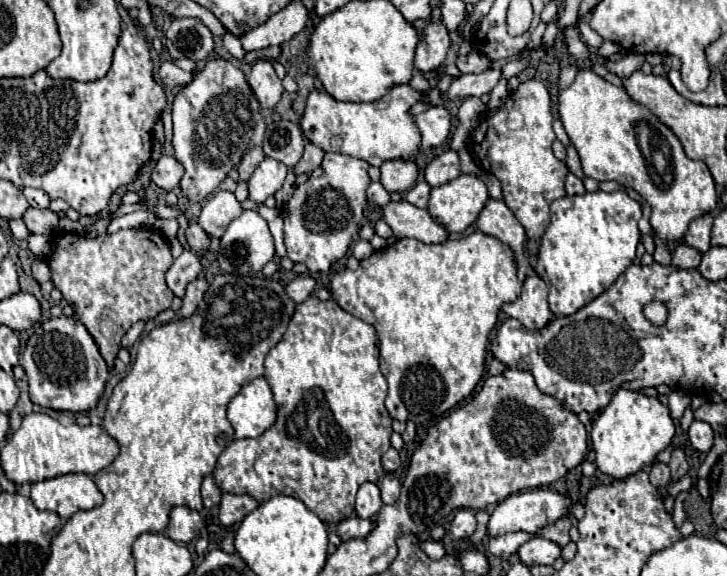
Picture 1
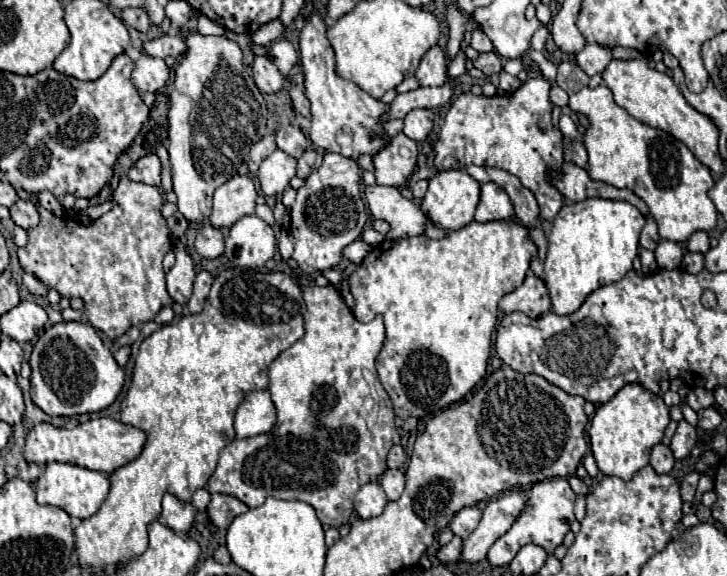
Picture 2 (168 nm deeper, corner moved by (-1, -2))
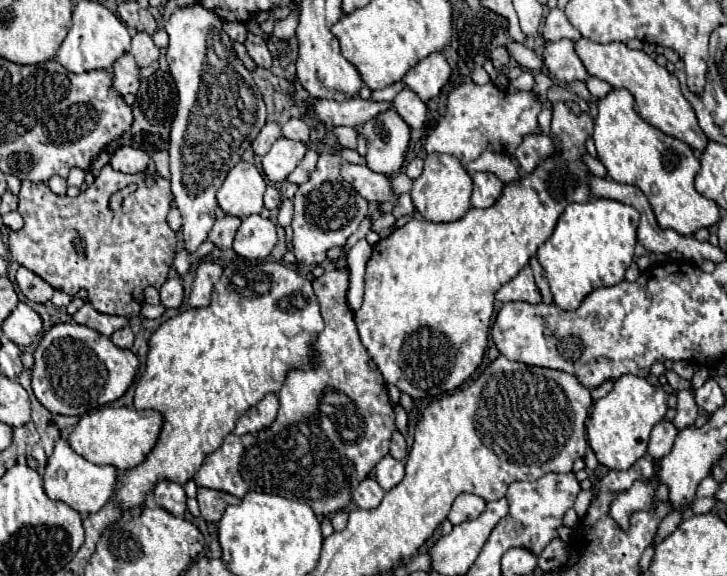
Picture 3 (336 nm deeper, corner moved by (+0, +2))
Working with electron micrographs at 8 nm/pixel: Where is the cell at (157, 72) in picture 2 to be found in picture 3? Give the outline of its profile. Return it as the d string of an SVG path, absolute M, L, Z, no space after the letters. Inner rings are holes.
M124 54L120 60L116 60L112 64L110 72L112 72L112 88L116 88L116 92L120 96L138 92L140 78L138 78L138 66L136 66L132 54Z

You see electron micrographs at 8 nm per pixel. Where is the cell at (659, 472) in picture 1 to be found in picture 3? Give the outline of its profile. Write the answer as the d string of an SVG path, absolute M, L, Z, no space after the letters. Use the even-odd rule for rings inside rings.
M660 420L654 428L652 428L652 434L650 434L650 442L648 442L648 454L654 458L654 460L660 460L662 456L666 456L670 450L672 450L672 444L674 444L674 438L676 438L678 430L676 426L670 422L670 420Z

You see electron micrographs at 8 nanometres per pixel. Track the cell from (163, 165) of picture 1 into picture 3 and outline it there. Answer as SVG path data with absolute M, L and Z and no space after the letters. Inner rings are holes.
M122 146L112 154L110 166L118 172L134 174L134 172L142 172L144 168L148 168L148 160L150 160L150 156L144 150L132 148L132 146Z

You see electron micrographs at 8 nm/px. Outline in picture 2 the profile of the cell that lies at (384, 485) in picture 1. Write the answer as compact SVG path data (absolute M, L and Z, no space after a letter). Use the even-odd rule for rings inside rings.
M387 470L383 476L381 476L381 486L387 494L389 500L399 500L403 488L405 488L405 476L401 470Z

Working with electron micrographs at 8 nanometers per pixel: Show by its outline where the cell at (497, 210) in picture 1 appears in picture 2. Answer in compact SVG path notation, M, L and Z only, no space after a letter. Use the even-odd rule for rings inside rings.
M495 182L481 184L481 202L475 212L477 222L493 222L493 220L513 220L515 210L507 196L507 192Z

